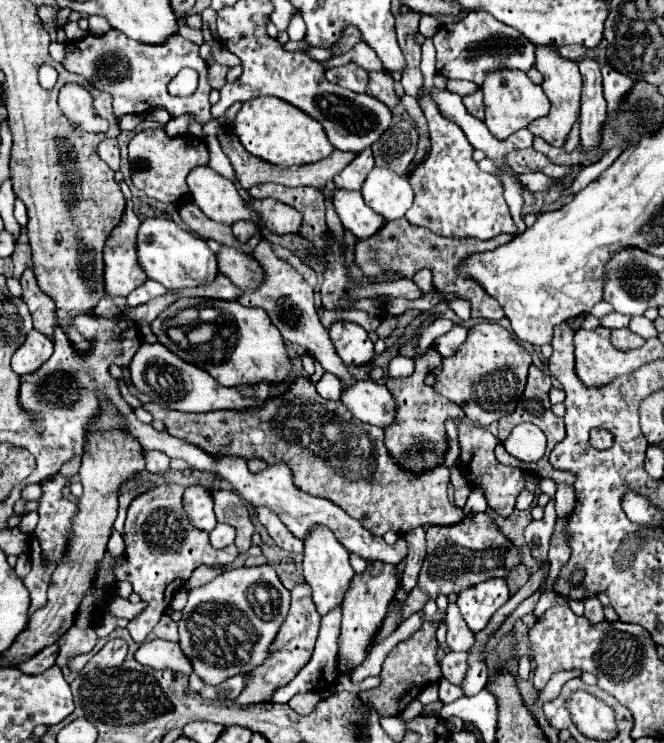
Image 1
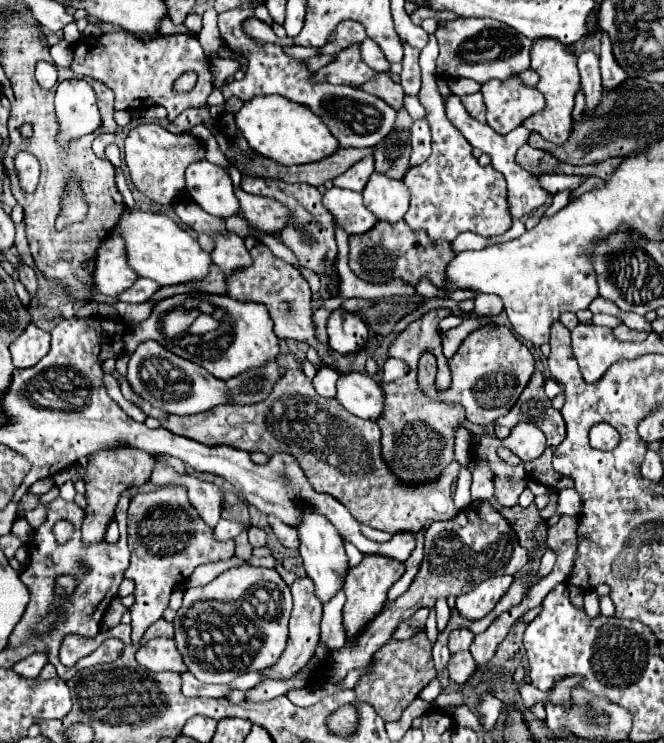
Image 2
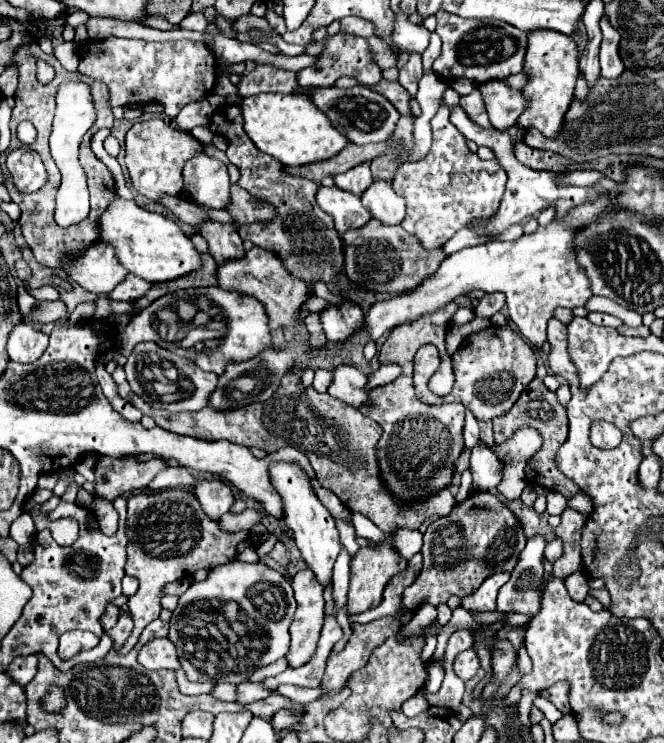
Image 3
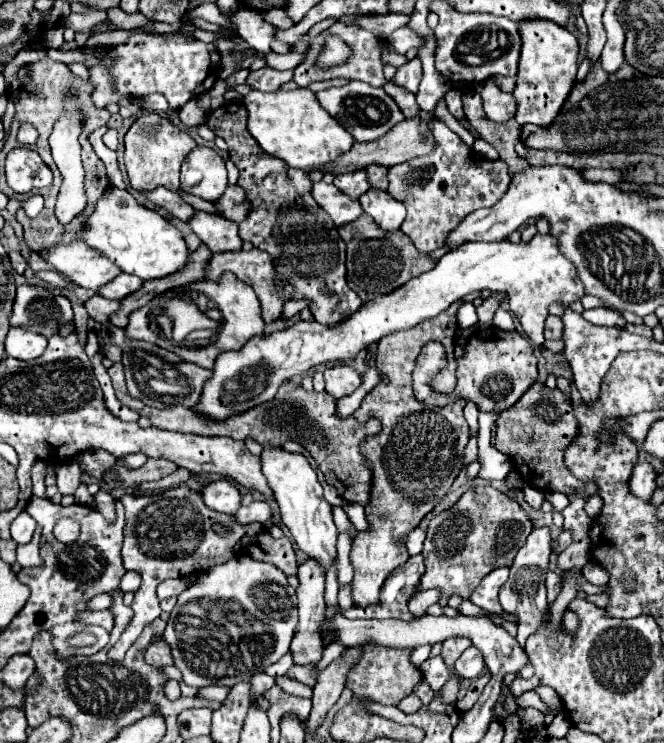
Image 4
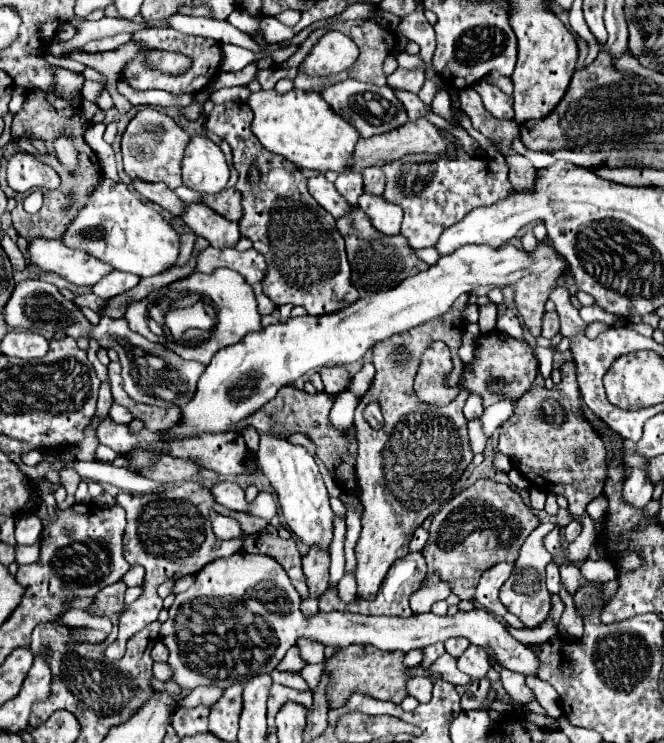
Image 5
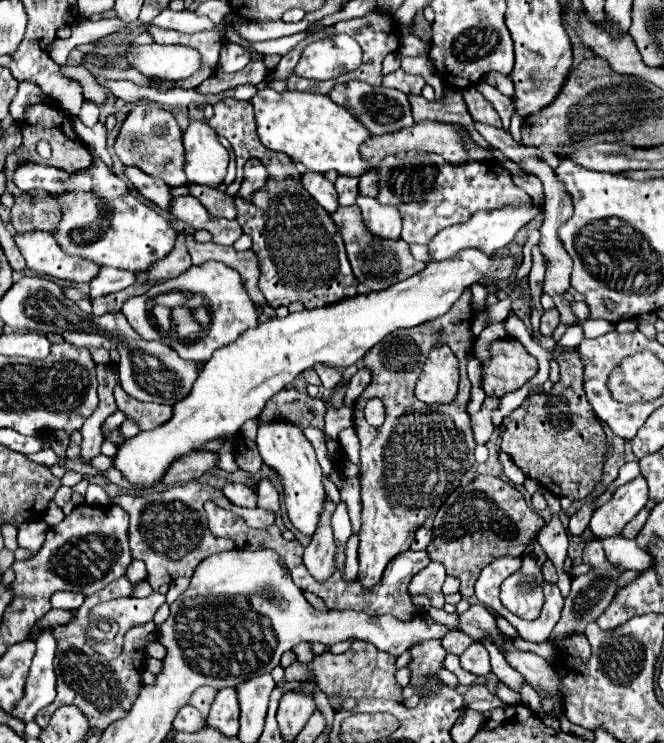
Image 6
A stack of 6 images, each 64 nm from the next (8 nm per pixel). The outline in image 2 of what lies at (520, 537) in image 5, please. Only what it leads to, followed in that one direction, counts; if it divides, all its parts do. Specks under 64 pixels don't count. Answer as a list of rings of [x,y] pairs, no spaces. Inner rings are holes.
[[[488,502],[470,504],[466,510],[462,510],[456,518],[448,522],[432,522],[426,530],[422,566],[408,592],[404,592],[394,602],[390,602],[384,608],[384,612],[376,616],[360,636],[356,636],[356,640],[346,642],[344,648],[330,654],[328,676],[334,676],[334,680],[338,680],[344,678],[354,668],[364,668],[372,660],[374,652],[390,640],[396,626],[406,618],[410,618],[416,610],[424,606],[430,608],[436,604],[438,598],[448,598],[450,594],[460,596],[492,576],[502,576],[502,574],[514,576],[526,562],[528,562],[528,554],[518,544],[510,524]]]

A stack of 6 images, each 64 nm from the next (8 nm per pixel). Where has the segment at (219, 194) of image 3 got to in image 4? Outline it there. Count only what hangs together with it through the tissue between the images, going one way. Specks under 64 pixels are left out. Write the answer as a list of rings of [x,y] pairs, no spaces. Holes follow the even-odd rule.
[[[198,146],[182,164],[182,190],[208,202],[220,200],[228,188],[224,160],[206,146]]]

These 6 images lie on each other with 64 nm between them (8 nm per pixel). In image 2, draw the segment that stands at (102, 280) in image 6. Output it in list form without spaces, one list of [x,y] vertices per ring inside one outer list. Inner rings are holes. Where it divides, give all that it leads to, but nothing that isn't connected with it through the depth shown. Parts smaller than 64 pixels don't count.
[[[138,278],[132,288],[128,288],[126,292],[122,292],[118,296],[118,300],[122,300],[122,302],[148,302],[156,290],[160,290],[160,284],[156,284],[148,278]]]

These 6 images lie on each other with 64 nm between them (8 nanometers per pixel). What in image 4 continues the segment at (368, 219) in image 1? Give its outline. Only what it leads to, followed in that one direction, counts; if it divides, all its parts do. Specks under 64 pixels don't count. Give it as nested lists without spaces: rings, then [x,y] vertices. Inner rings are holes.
[[[316,182],[312,188],[312,196],[320,204],[320,208],[324,208],[332,216],[332,220],[338,228],[344,224],[352,224],[360,216],[364,216],[360,202],[352,200],[348,194],[340,192],[334,184]]]

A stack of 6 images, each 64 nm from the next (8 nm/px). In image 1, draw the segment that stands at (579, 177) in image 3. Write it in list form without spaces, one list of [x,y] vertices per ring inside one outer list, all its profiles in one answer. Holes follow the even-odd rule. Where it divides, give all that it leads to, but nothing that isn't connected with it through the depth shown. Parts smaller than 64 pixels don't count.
[[[528,172],[520,176],[520,182],[524,188],[528,188],[530,192],[540,192],[540,190],[550,190],[554,186],[554,180],[548,178],[542,172]]]

